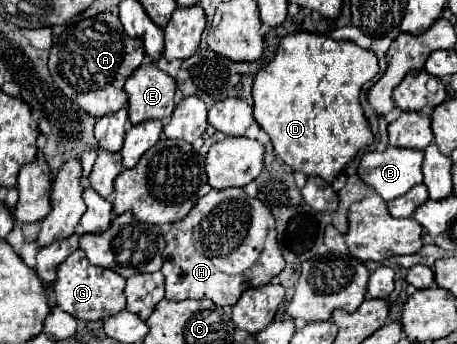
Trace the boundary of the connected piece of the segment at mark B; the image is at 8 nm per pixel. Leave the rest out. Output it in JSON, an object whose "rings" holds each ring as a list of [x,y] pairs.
{"rings":[[[389,146],[385,152],[365,152],[359,162],[361,178],[389,202],[423,182],[423,152]]]}

